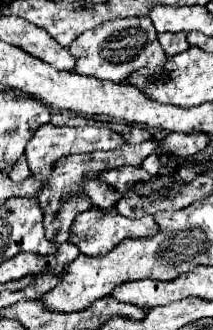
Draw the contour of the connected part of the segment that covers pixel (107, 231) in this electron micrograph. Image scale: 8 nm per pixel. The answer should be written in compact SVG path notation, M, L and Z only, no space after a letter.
M115 207L105 209L105 211L89 209L89 211L83 211L77 215L77 221L73 223L73 239L69 239L69 241L75 243L79 247L79 251L85 255L105 255L121 239L150 237L158 230L159 226L152 215L132 220L129 217L123 217L119 211L115 211Z

